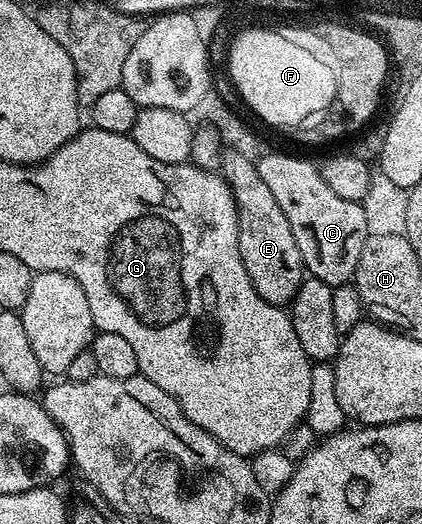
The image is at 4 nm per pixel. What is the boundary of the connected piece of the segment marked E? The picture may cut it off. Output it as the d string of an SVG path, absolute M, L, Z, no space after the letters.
M237 155L231 159L223 161L222 175L232 189L238 210L238 246L246 274L250 274L250 282L261 298L275 308L284 308L291 305L298 286L306 279L302 254L298 254L298 244L294 242L286 214L282 214L282 206L270 194L266 182L262 182L255 163Z

